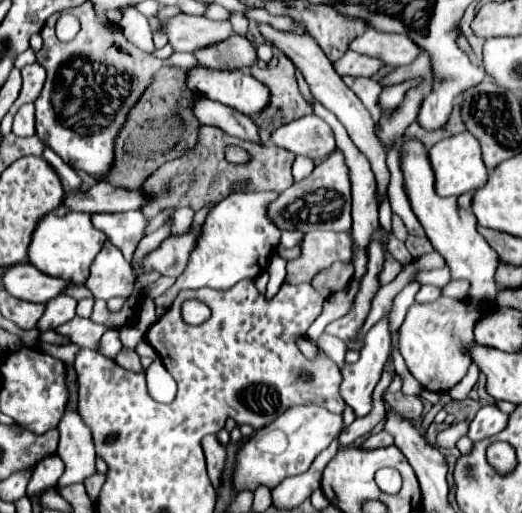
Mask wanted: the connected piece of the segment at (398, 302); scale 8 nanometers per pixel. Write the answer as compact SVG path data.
M409 283L409 285L395 297L393 311L391 311L391 315L389 315L389 333L391 333L391 339L393 339L395 331L401 327L407 309L415 303L415 295L417 295L419 287L421 287L419 283Z

